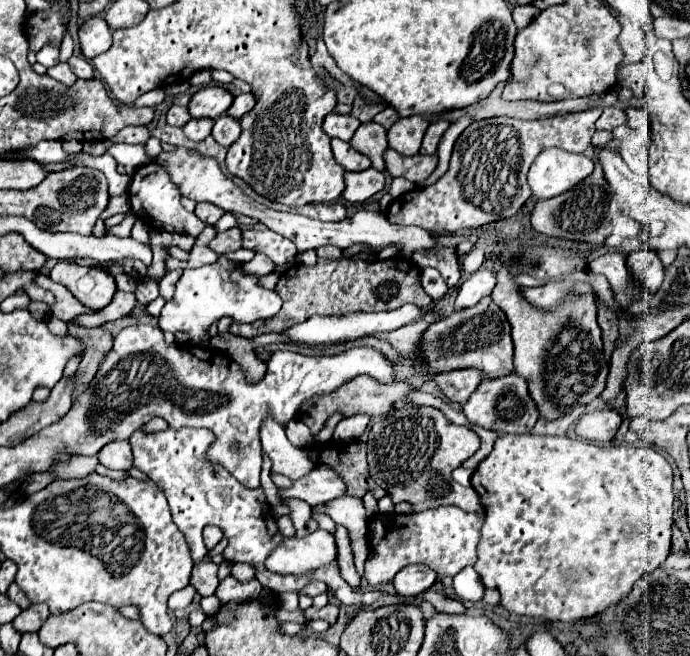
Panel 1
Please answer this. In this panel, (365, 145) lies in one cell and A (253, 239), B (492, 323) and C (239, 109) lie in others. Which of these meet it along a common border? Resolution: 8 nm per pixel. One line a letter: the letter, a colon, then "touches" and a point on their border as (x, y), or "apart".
A: apart
B: apart
C: apart

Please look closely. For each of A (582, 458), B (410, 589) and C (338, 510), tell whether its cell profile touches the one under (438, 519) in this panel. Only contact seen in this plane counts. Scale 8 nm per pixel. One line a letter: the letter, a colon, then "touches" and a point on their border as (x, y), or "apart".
A: touches (479, 541)
B: touches (414, 563)
C: touches (366, 548)

